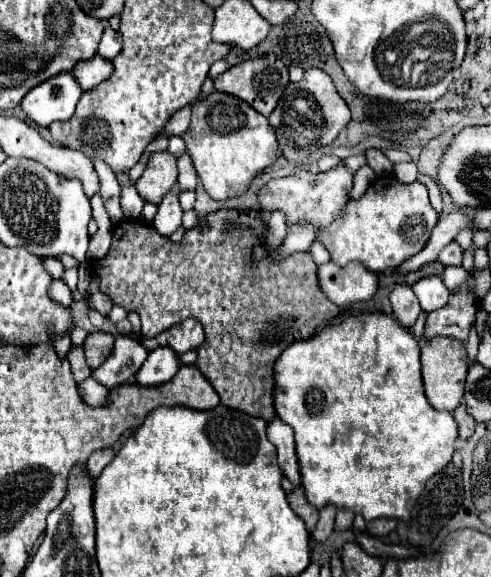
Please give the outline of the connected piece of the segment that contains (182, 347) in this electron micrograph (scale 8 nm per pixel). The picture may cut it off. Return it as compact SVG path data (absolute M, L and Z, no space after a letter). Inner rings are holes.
M185 320L183 324L171 326L169 330L161 332L155 338L141 338L141 344L147 350L159 348L159 346L167 346L171 350L177 350L177 354L183 354L187 350L193 350L201 342L203 342L203 328L195 320Z

